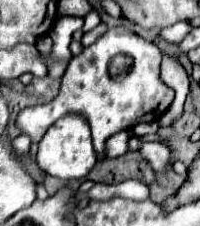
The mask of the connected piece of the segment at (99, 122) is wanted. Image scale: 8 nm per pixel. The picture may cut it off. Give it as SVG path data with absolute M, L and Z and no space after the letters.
M122 26L110 28L102 38L70 60L58 96L48 104L24 108L18 114L16 124L32 138L34 144L38 144L46 130L64 114L84 116L92 130L94 152L98 160L104 160L106 140L110 136L140 122L160 120L160 116L168 110L174 92L160 80L160 62L162 54L156 44L146 42Z

